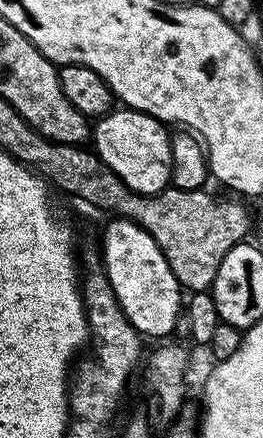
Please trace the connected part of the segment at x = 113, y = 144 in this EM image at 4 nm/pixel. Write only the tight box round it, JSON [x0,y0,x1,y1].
[90,107,170,193]

